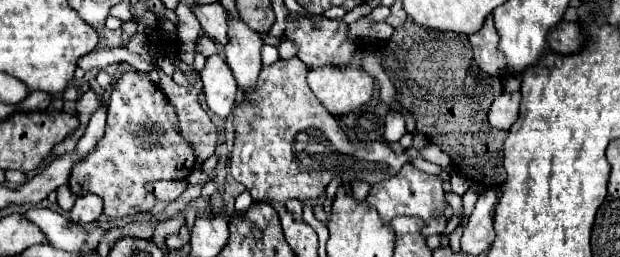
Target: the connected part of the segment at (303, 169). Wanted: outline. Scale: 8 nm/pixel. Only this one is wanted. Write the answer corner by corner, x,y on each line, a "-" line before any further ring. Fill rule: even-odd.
300,58
276,60
274,64
264,66
256,80
256,88
252,88
252,92
248,92
248,96
244,96
242,102
238,102
234,108
232,122
236,136
230,154
230,174
236,182
250,190
254,202
272,200
284,204
290,198
312,200
318,198
326,190
328,182
336,176
340,176
344,184
350,184
352,180
378,184
400,172
400,168
410,162
406,152
396,154
386,142
374,142
374,150
364,148
362,144
352,144
338,126
338,120
328,110
324,110
314,92
310,92
310,86
306,84
308,70
310,68

